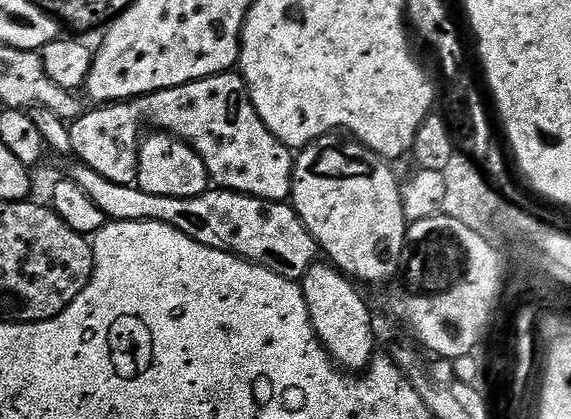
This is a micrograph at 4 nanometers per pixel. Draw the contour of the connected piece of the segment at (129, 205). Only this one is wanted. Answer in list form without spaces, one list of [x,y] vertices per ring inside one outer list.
[[[76,163],[74,167],[69,172],[70,180],[77,182],[77,186],[81,186],[81,190],[85,190],[85,194],[89,194],[89,198],[93,198],[97,206],[101,206],[108,221],[165,222],[181,230],[181,234],[193,238],[193,242],[201,242],[201,246],[231,252],[243,260],[268,268],[270,272],[286,280],[302,281],[303,275],[317,263],[315,239],[290,203],[262,200],[256,196],[226,190],[208,190],[193,198],[161,198],[161,194],[145,194],[135,184],[109,182],[109,178],[101,178],[97,170],[84,164]]]

